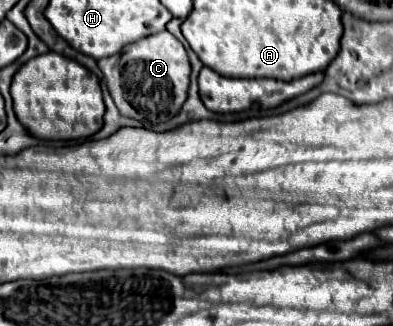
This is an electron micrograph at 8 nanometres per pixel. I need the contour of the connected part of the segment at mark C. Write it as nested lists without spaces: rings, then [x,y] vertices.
[[[168,31],[130,43],[120,53],[100,59],[100,71],[106,77],[108,91],[122,115],[138,119],[144,125],[166,123],[180,111],[190,85],[190,61],[182,43]]]

